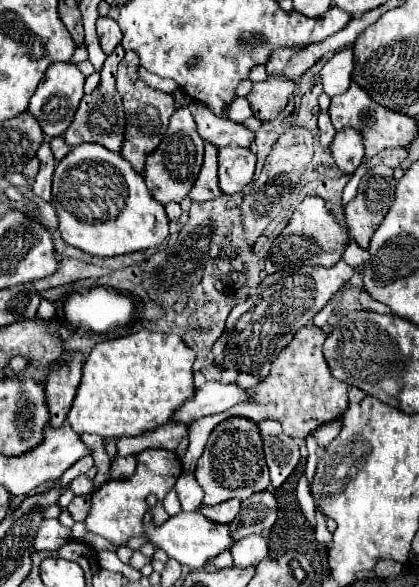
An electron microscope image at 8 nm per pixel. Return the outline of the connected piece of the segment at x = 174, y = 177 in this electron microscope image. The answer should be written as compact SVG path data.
M189 108L175 110L175 114L171 116L171 122L169 122L169 128L161 140L161 148L157 148L153 152L153 156L147 158L145 174L143 174L147 188L151 190L151 194L157 202L161 202L161 204L167 204L171 200L181 202L189 194L189 190L191 190L191 186L197 180L197 174L201 170L203 144L205 142L197 134L197 124L193 122Z

